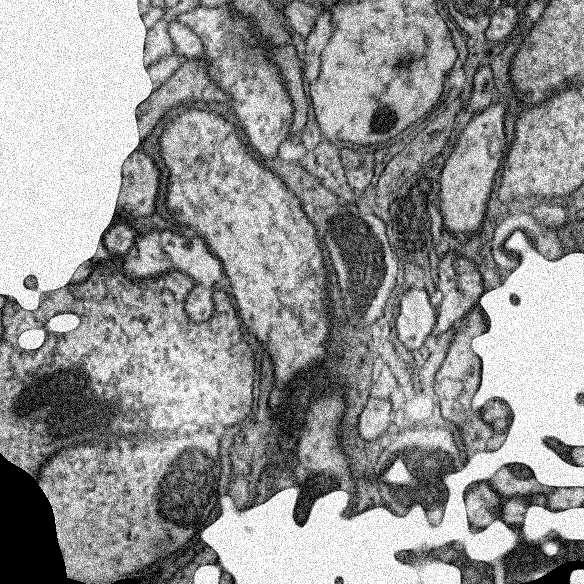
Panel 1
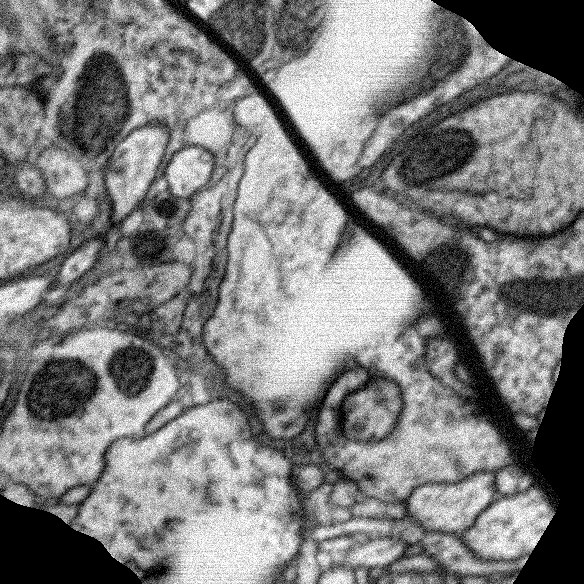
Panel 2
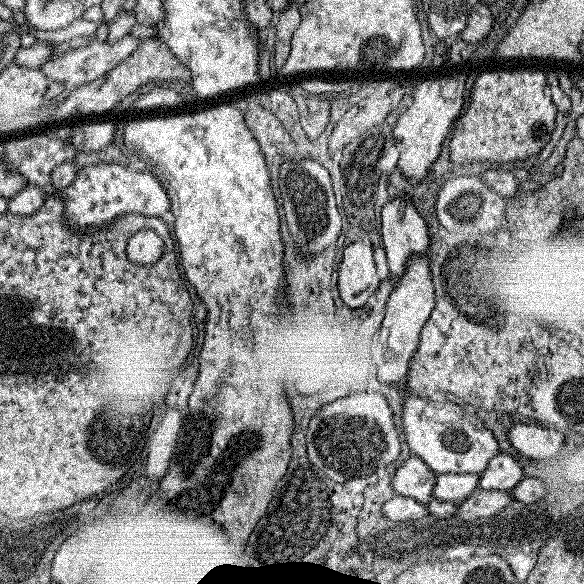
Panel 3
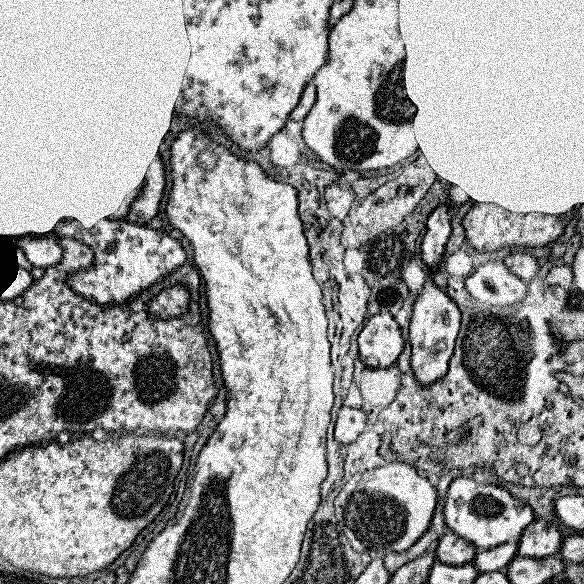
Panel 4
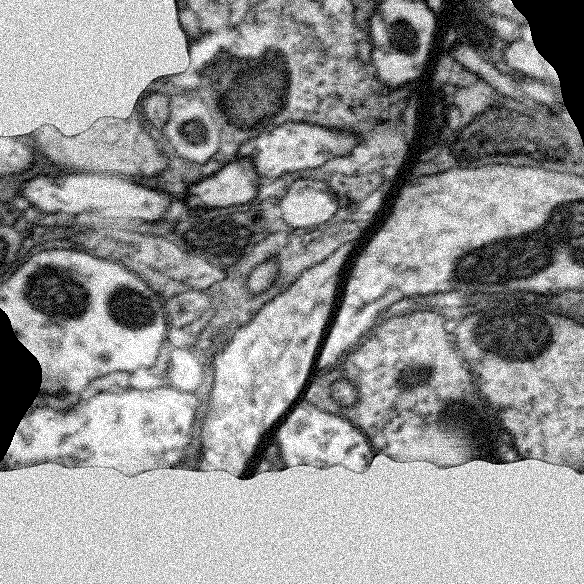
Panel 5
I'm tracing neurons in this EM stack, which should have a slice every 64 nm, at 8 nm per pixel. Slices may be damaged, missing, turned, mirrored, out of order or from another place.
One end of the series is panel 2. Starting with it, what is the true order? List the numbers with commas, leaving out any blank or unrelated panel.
2, 4, 5, 3, 1

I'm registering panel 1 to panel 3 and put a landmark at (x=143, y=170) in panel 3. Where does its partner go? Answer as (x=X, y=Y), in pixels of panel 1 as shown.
(x=193, y=234)

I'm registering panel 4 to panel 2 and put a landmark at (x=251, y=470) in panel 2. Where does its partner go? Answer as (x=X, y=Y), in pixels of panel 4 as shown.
(x=203, y=92)

